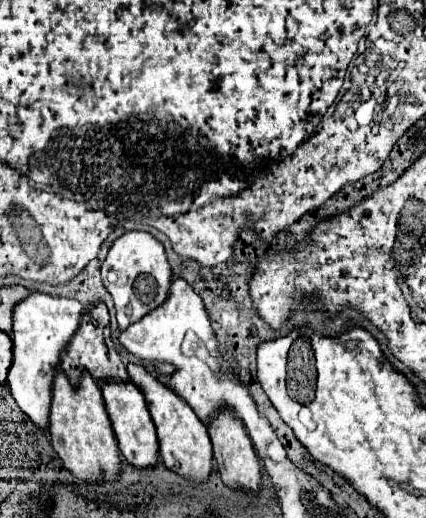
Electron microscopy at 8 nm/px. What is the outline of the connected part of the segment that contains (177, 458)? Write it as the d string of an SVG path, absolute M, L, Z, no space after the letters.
M129 363L127 371L129 371L129 379L145 395L151 419L157 429L159 455L161 455L163 463L181 475L189 475L195 481L205 481L213 469L213 451L211 451L211 441L209 441L205 423L201 423L197 419L197 415L193 415L193 409L183 399L177 399L177 395L173 395L173 391L169 391L169 387L165 387L145 367Z

